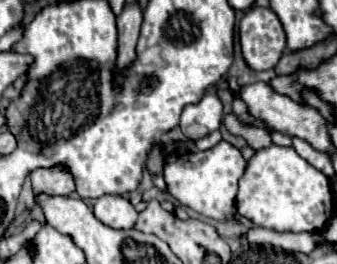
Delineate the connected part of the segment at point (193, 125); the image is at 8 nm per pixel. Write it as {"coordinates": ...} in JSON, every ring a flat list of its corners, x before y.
{"coordinates":[[206,93,198,103,188,105,180,117,180,129,188,139,200,139,222,123,222,103,216,93]]}

